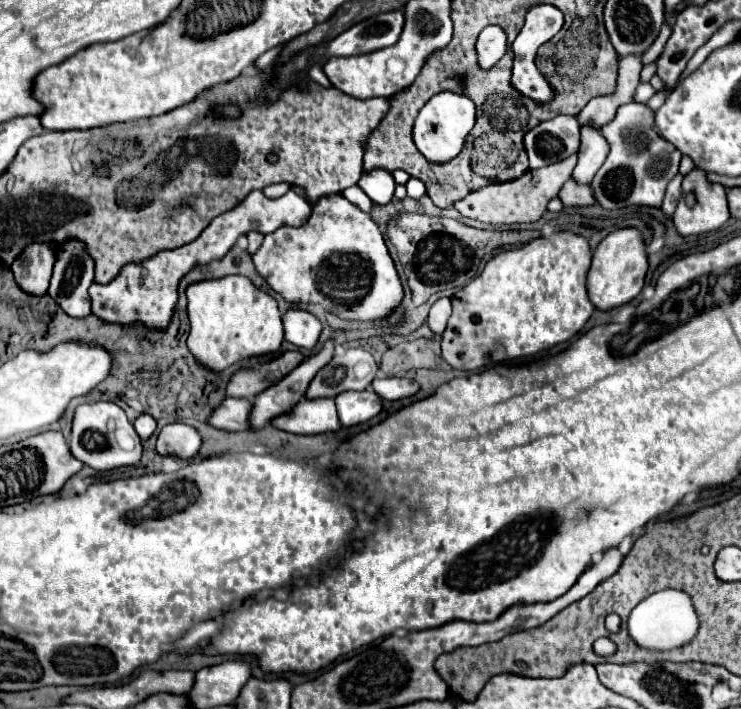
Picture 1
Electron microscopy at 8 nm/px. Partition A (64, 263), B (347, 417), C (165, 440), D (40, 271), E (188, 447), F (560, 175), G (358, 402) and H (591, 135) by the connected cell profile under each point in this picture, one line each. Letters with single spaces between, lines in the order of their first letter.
A
B G
C E
D
F
H

